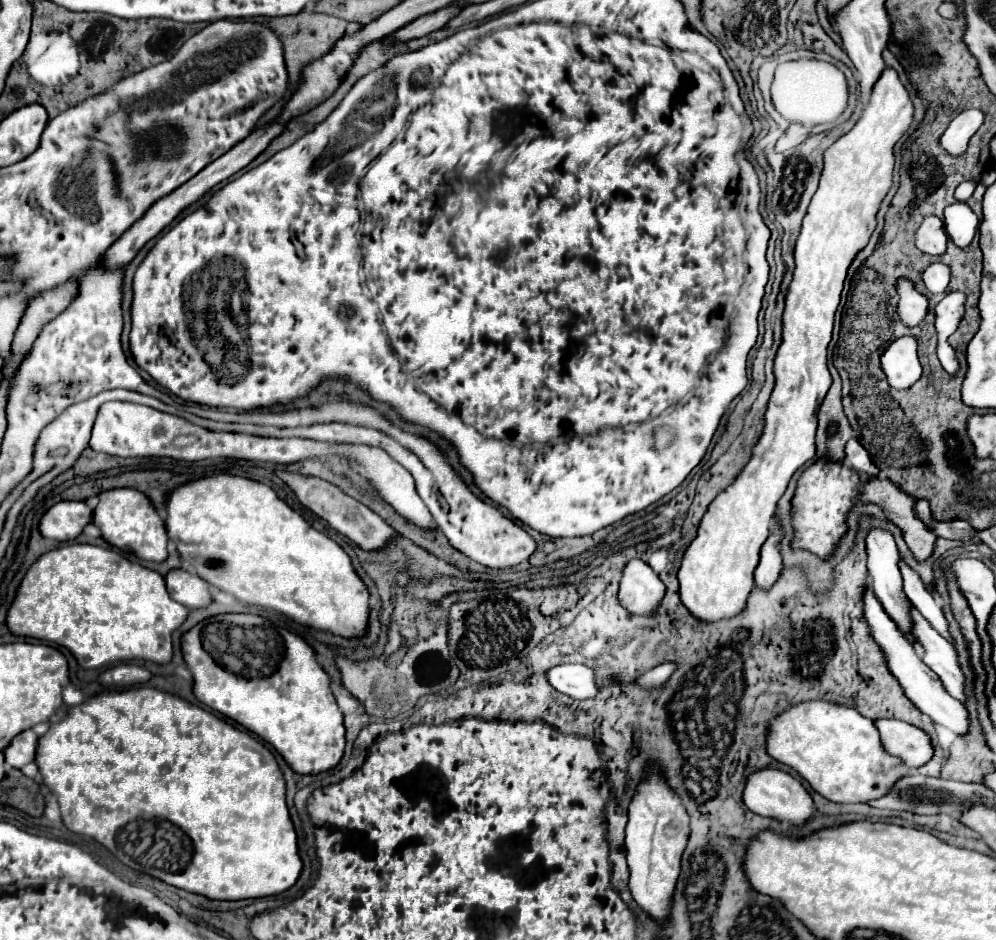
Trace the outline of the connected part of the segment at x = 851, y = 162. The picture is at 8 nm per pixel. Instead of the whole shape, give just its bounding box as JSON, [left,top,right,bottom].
[678,68,914,622]

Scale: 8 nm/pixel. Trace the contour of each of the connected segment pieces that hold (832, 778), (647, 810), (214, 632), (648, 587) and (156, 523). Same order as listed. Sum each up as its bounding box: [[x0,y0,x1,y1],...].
[[768,700,914,804],[626,766,688,922],[182,614,346,774],[620,560,666,616],[94,488,168,562]]

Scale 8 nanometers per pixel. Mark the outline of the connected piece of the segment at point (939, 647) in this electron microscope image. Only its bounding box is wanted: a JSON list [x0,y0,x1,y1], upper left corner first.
[912,608,966,704]

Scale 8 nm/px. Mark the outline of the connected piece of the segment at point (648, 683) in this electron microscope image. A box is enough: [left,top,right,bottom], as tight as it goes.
[636,662,678,690]

